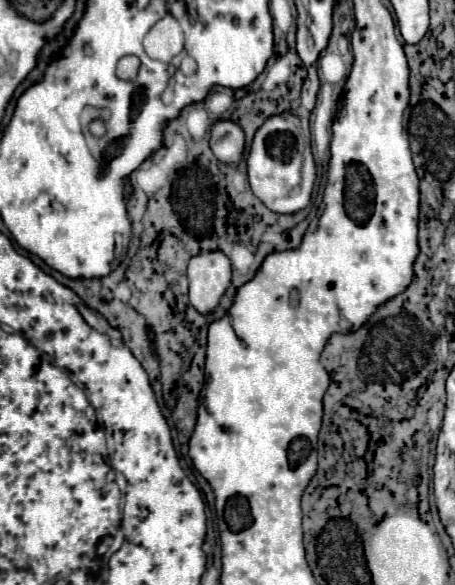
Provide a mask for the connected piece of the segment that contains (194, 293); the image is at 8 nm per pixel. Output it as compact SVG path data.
M201 252L189 260L189 300L201 314L215 310L231 284L231 262L221 252Z

